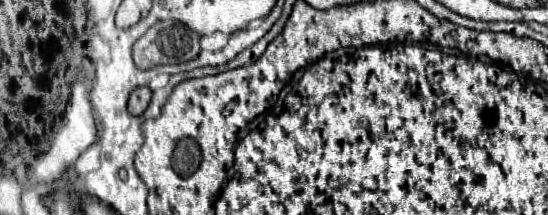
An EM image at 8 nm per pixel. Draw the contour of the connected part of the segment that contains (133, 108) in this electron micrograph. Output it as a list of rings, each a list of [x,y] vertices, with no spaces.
[[[136,88],[130,94],[130,100],[128,100],[128,112],[134,114],[134,116],[142,116],[142,112],[150,104],[150,98],[152,98],[152,90],[150,88]]]

